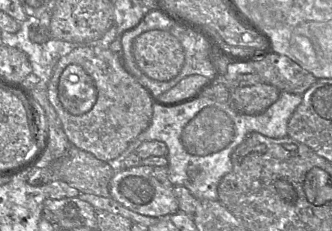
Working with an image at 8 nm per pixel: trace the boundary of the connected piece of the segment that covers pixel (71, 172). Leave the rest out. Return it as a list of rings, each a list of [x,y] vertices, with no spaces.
[[[69,145],[65,153],[51,163],[51,167],[55,178],[65,181],[80,193],[110,197],[114,170],[91,153]]]

